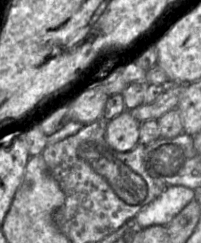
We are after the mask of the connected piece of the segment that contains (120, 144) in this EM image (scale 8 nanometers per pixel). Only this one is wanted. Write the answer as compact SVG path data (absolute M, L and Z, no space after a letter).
M125 110L112 120L108 121L105 140L117 152L133 150L139 143L141 123Z

